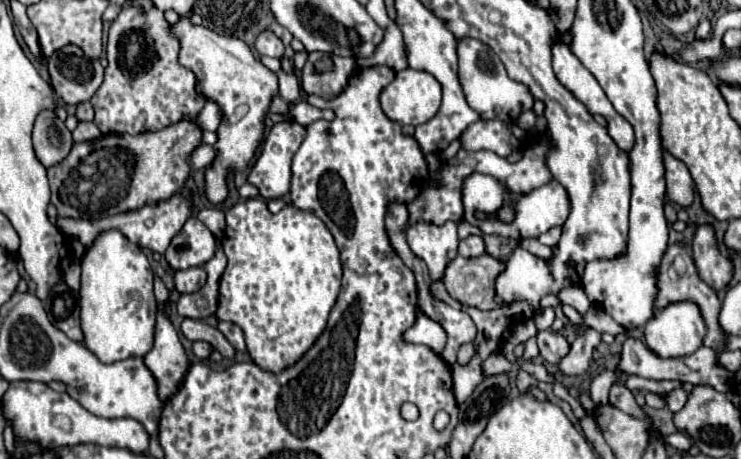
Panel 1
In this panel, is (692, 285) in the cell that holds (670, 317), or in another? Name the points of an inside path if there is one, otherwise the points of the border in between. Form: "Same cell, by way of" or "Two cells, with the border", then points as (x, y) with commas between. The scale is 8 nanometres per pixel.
Two cells, with the border (655, 312), (662, 311), (662, 309), (665, 309), (672, 303), (689, 301), (698, 306), (704, 318)

